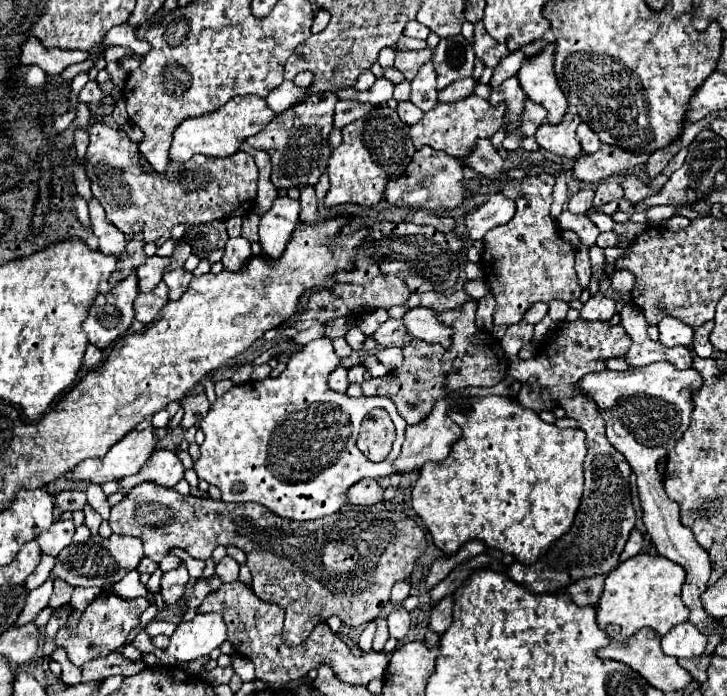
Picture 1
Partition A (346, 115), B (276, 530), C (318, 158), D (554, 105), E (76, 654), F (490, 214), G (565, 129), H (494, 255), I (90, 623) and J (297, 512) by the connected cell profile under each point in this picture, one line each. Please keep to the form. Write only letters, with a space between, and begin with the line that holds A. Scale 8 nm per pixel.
A
B
C
D
E I
F
G
H
J

